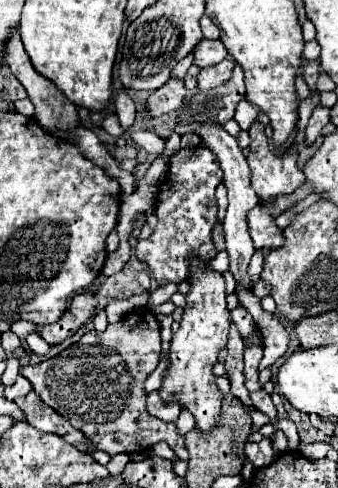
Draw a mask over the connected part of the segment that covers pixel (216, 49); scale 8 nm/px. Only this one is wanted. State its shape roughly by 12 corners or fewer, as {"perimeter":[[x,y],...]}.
{"perimeter":[[202,39],[194,65],[204,69],[224,61],[228,51],[220,39]]}

